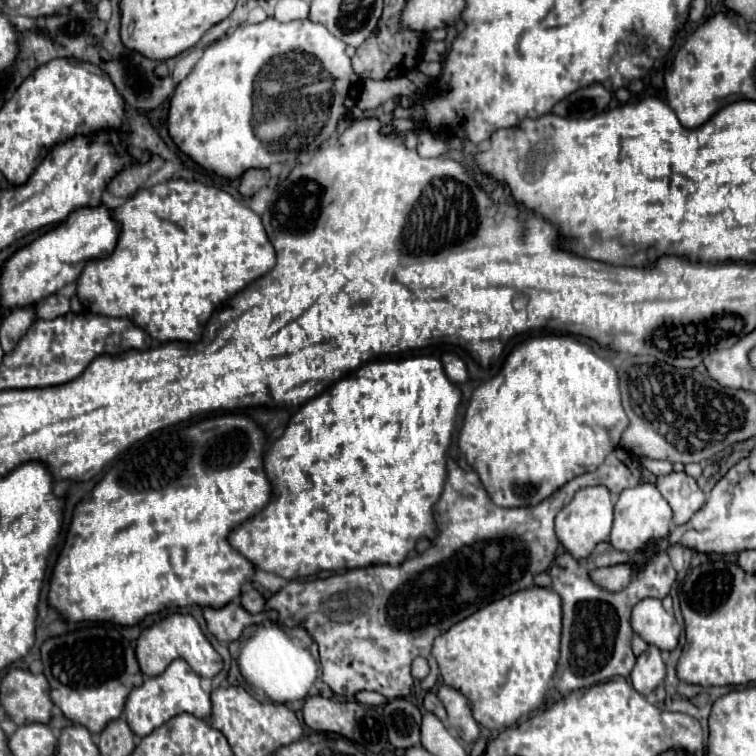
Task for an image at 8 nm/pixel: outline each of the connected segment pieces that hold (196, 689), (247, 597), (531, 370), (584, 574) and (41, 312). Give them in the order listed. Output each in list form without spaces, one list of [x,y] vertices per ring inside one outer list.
[[[174,660],[166,668],[164,674],[148,678],[140,688],[132,690],[132,694],[128,696],[128,702],[124,706],[124,716],[126,716],[128,726],[132,726],[132,732],[140,738],[148,736],[154,728],[160,728],[170,718],[184,714],[184,712],[188,712],[196,718],[206,718],[212,712],[210,696],[202,690],[200,676],[194,674],[192,668],[188,666],[188,662],[184,662],[184,660]]]
[[[250,588],[248,592],[244,592],[240,596],[240,602],[242,602],[242,606],[248,612],[262,612],[262,608],[264,608],[264,596],[258,590],[254,590],[254,588]]]
[[[538,336],[538,338],[530,338],[530,340],[522,342],[522,344],[518,344],[510,352],[510,356],[506,358],[502,370],[494,378],[490,378],[488,382],[480,384],[474,390],[472,400],[468,404],[468,410],[466,410],[466,418],[464,418],[460,436],[458,436],[458,448],[466,456],[468,464],[478,472],[482,486],[488,490],[488,494],[490,494],[492,502],[496,502],[496,506],[502,506],[502,508],[522,508],[522,506],[536,506],[544,498],[552,496],[558,488],[562,488],[572,478],[576,478],[580,474],[586,474],[586,472],[594,472],[600,466],[600,462],[604,462],[604,458],[614,448],[618,448],[620,434],[624,432],[626,426],[628,426],[628,418],[626,418],[626,414],[622,410],[622,404],[620,404],[620,388],[618,388],[616,368],[608,360],[596,356],[576,336]]]
[[[600,542],[590,556],[576,560],[572,554],[564,552],[554,560],[550,568],[552,590],[560,594],[564,610],[562,654],[558,660],[558,670],[554,674],[554,684],[560,692],[590,688],[612,676],[628,678],[636,664],[636,658],[630,650],[630,612],[644,598],[664,598],[676,580],[676,570],[672,568],[670,558],[666,554],[652,556],[644,570],[636,574],[630,586],[622,592],[604,592],[588,578],[590,568],[612,566],[620,562],[632,562],[632,556],[616,550],[610,542]]]
[[[52,294],[36,306],[36,318],[42,318],[42,320],[52,320],[68,312],[70,312],[70,300],[60,294]]]

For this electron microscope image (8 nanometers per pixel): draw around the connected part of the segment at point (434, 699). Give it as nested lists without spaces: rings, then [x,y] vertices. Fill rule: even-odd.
[[[428,692],[428,694],[424,696],[424,708],[426,708],[428,712],[436,714],[440,720],[446,720],[446,710],[444,710],[442,702],[438,700],[438,696],[436,696],[434,692]]]

